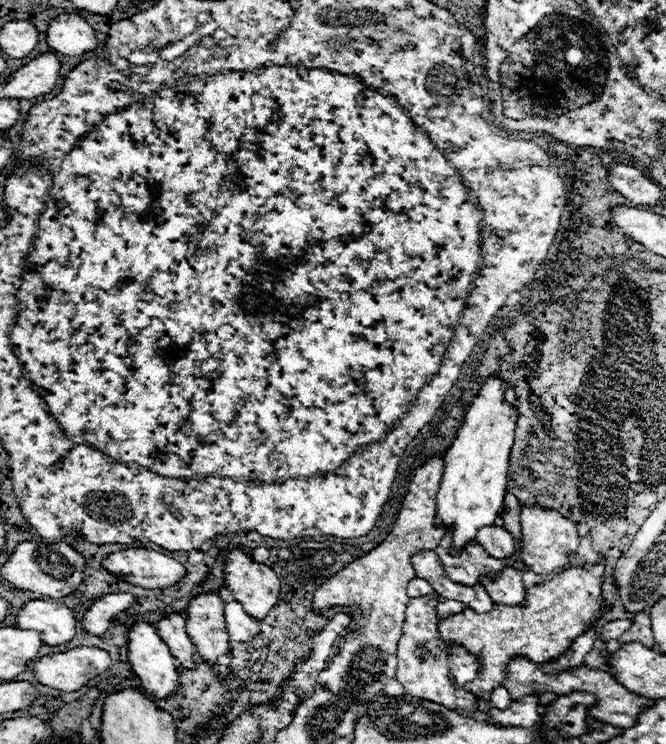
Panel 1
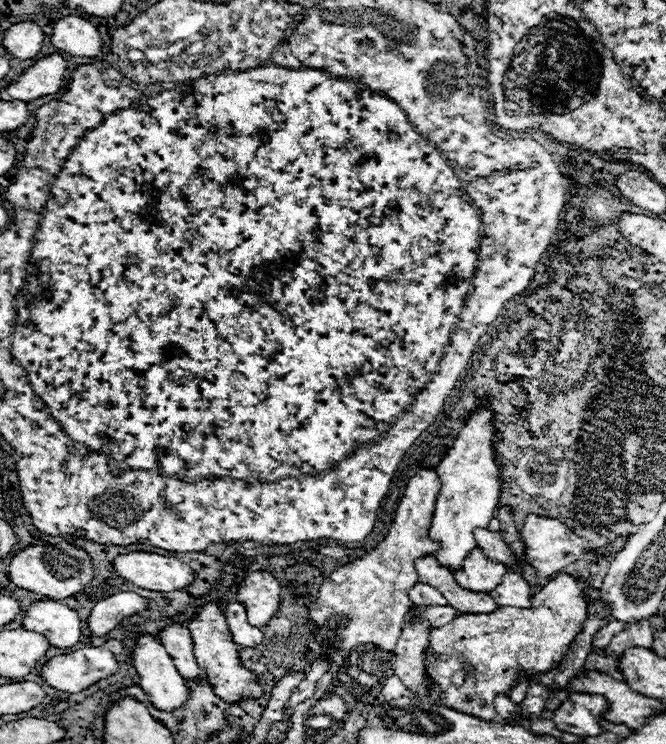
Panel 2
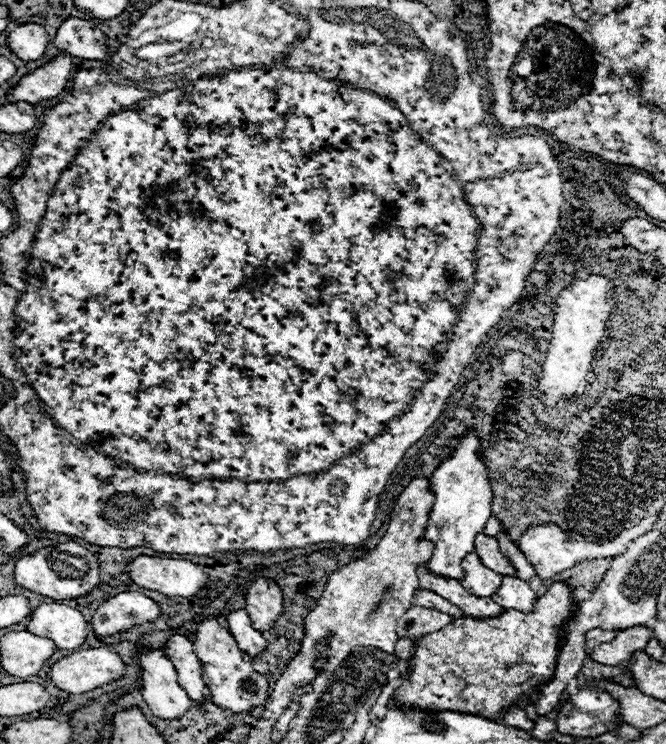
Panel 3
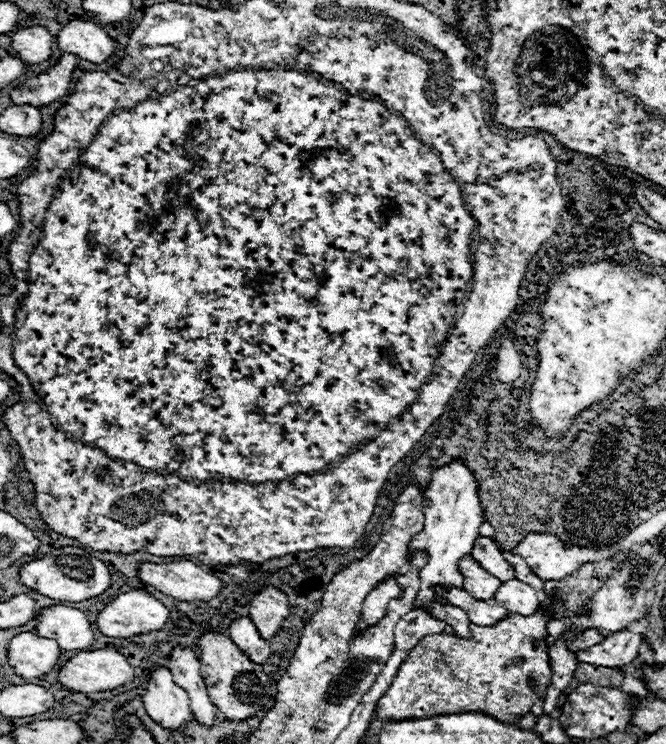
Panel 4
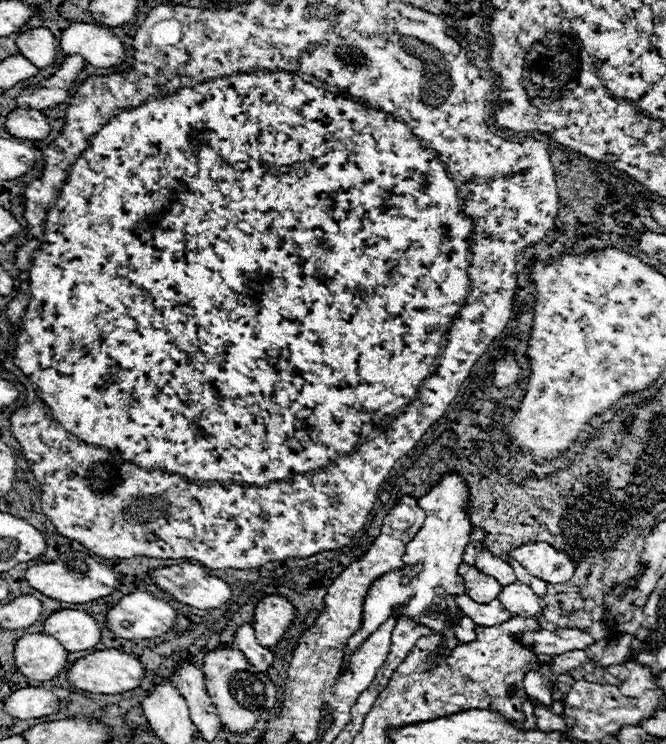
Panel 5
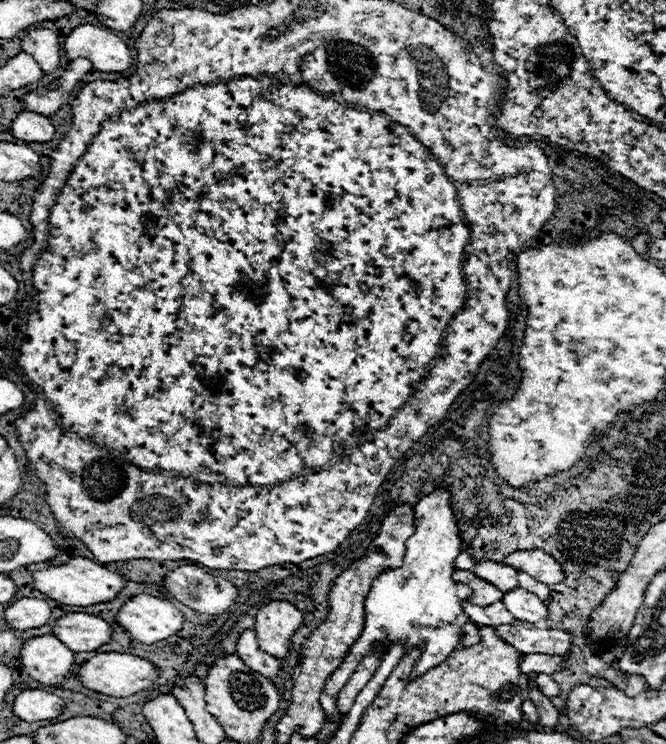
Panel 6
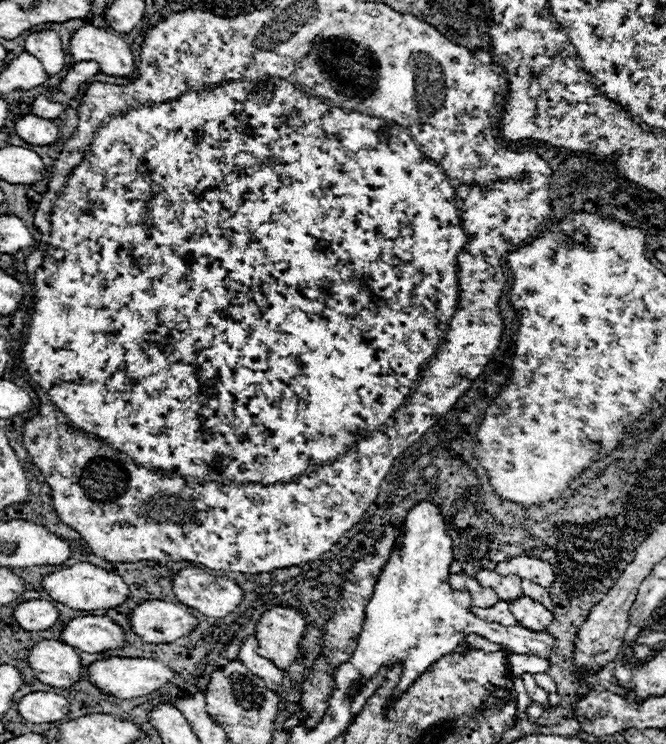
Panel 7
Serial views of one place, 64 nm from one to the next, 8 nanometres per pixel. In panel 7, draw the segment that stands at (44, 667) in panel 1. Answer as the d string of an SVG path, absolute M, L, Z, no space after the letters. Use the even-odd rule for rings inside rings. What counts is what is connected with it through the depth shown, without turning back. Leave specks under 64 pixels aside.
M106 658L106 660L94 662L88 668L88 676L98 688L102 688L102 692L112 694L122 700L132 700L132 698L148 696L148 694L160 690L164 684L168 684L176 678L176 672L162 662L148 660L148 658Z

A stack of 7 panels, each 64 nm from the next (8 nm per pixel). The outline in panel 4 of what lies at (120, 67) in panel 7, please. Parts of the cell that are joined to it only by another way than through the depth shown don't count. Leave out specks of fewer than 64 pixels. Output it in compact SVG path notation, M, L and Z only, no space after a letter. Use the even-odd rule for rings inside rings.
M84 20L68 22L60 30L56 42L60 50L76 54L78 58L92 64L108 62L108 58L118 50L118 42L112 40L98 24Z

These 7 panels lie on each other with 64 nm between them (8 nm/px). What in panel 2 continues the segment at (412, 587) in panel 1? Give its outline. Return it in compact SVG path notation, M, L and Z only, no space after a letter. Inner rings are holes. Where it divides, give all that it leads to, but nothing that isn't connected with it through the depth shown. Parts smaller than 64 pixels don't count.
M422 582L410 590L410 600L416 606L444 606L444 598L432 586L422 586Z

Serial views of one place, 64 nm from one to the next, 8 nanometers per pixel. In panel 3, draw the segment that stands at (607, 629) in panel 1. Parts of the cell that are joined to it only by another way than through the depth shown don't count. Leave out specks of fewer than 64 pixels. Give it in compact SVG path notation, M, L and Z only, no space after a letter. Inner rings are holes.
M592 630L586 634L586 648L592 650L594 646L602 644L602 642L610 642L616 636L616 632L606 632L606 630Z

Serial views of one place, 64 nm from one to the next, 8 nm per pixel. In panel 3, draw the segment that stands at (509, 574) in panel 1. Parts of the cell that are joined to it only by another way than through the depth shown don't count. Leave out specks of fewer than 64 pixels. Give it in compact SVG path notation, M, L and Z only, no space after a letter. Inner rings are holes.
M512 576L502 580L496 594L492 594L492 600L504 608L512 608L518 612L532 612L538 596L524 580Z

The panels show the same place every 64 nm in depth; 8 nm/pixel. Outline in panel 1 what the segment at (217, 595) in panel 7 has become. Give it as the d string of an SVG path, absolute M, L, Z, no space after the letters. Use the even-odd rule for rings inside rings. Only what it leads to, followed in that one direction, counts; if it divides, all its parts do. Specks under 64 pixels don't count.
M146 548L114 552L104 558L102 566L120 580L148 590L170 588L186 576L186 568L178 560Z

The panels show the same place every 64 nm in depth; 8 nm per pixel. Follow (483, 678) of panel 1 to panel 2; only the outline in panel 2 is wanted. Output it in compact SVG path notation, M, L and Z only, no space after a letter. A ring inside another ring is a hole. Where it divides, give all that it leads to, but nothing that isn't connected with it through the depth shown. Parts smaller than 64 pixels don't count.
M562 574L534 592L532 608L528 610L500 608L496 614L460 614L446 626L434 628L428 636L430 646L426 654L426 672L444 692L444 698L436 704L482 720L494 720L494 698L498 694L508 694L510 688L520 684L522 674L544 674L560 664L560 658L566 654L586 618L588 602L582 598L582 590L582 582ZM454 662L468 666L448 666ZM460 668L468 672L468 680L472 682L454 686L450 674Z

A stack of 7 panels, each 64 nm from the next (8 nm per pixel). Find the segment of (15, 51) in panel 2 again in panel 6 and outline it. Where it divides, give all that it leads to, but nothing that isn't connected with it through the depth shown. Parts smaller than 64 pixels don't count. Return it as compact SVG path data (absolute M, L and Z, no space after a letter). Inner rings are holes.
M32 30L22 40L22 50L36 58L40 68L50 74L60 66L60 42L52 30Z

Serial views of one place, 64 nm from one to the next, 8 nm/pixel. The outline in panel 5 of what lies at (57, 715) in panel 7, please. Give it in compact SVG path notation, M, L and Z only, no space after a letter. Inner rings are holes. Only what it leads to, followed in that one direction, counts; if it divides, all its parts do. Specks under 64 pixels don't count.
M32 686L20 688L4 700L4 710L10 716L20 718L20 720L56 714L58 706L60 706L60 700L58 700L58 696L52 694L52 690L32 688Z

